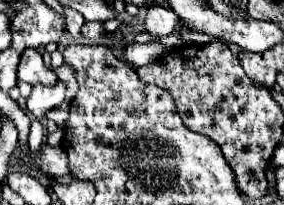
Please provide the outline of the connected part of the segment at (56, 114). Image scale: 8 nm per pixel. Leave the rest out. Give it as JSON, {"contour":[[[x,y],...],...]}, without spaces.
{"contour":[[[62,102],[60,108],[54,108],[46,114],[48,120],[52,120],[54,124],[58,124],[58,128],[64,128],[66,126],[66,120],[68,120],[68,108],[70,108],[70,102]]]}

